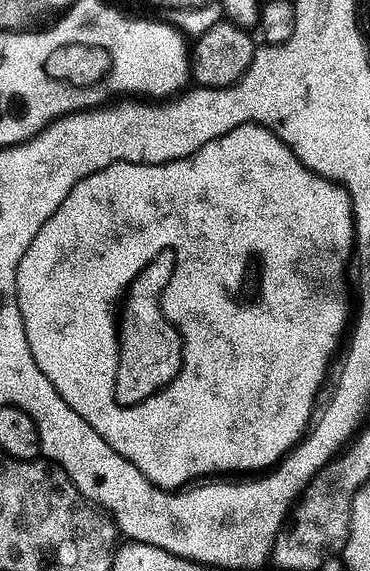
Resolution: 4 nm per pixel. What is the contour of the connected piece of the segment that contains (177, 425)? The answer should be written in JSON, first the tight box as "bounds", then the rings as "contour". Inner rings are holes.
{"bounds":[17,146,353,490],"contour":[[[210,146],[182,160],[173,160],[170,164],[112,164],[107,166],[107,170],[99,170],[99,174],[91,174],[77,183],[63,206],[59,206],[59,210],[55,210],[53,217],[41,227],[39,234],[35,234],[27,254],[23,254],[23,262],[19,262],[17,267],[17,301],[23,326],[27,330],[27,346],[35,358],[35,366],[47,374],[51,386],[59,390],[63,402],[67,402],[67,406],[71,406],[71,410],[75,410],[75,414],[79,414],[79,418],[83,418],[83,422],[87,422],[87,426],[91,426],[91,430],[95,430],[95,434],[99,434],[99,438],[103,438],[103,442],[115,450],[115,454],[123,454],[131,466],[139,466],[139,470],[143,470],[154,486],[166,490],[184,489],[202,478],[216,477],[213,476],[216,472],[257,474],[280,464],[310,431],[314,419],[313,407],[325,384],[329,363],[337,347],[340,344],[342,347],[351,324],[351,308],[349,312],[349,300],[345,297],[345,275],[350,271],[351,264],[337,264],[337,232],[329,228],[329,220],[341,220],[341,232],[349,232],[349,220],[353,217],[353,204],[349,195],[332,181],[315,175],[290,148],[221,147],[225,146]],[[166,245],[179,249],[180,259],[161,305],[165,317],[174,324],[185,342],[185,364],[163,391],[156,392],[142,404],[120,404],[117,401],[117,375],[121,357],[119,309],[137,275],[160,252],[165,251]],[[249,256],[261,256],[261,276],[265,276],[265,280],[261,280],[261,300],[257,300],[253,308],[237,304],[237,288],[241,288],[241,276],[245,276],[245,264],[249,264]]]}

